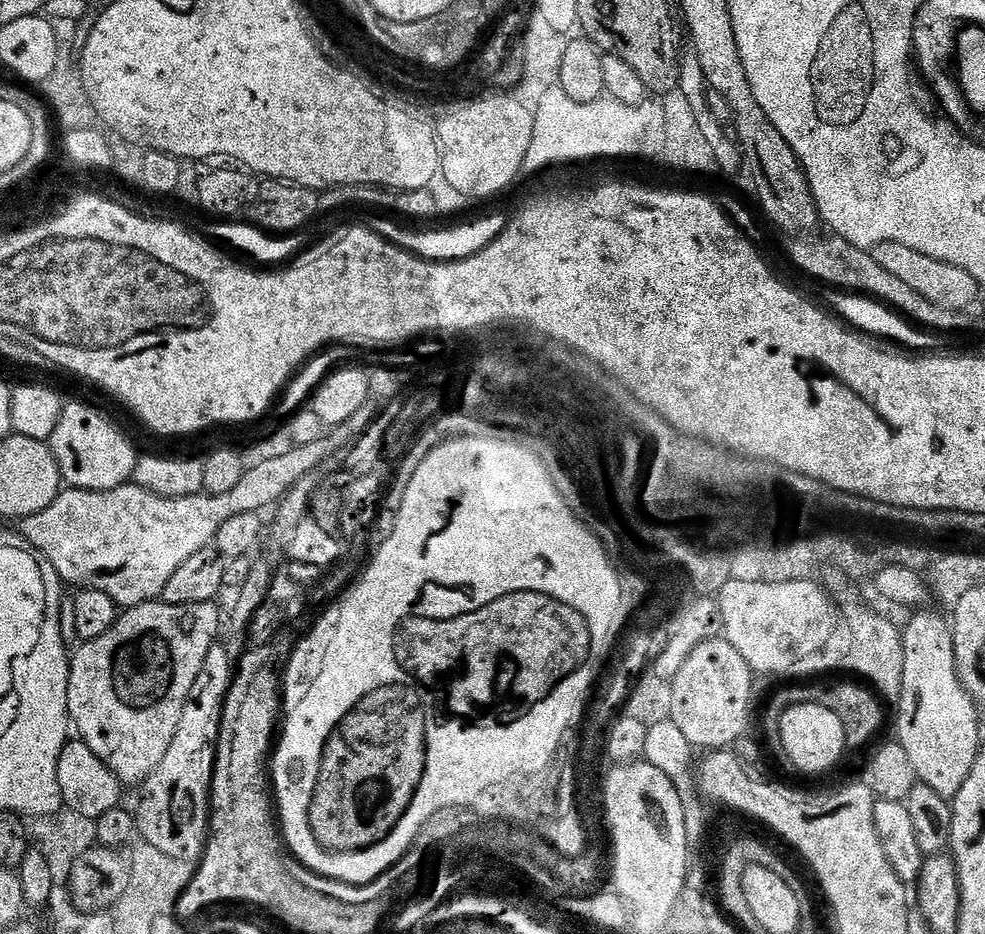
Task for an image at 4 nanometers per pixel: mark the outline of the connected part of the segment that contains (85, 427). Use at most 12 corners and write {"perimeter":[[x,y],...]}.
{"perimeter":[[65,403],[50,447],[65,485],[105,492],[138,452],[98,409]]}

